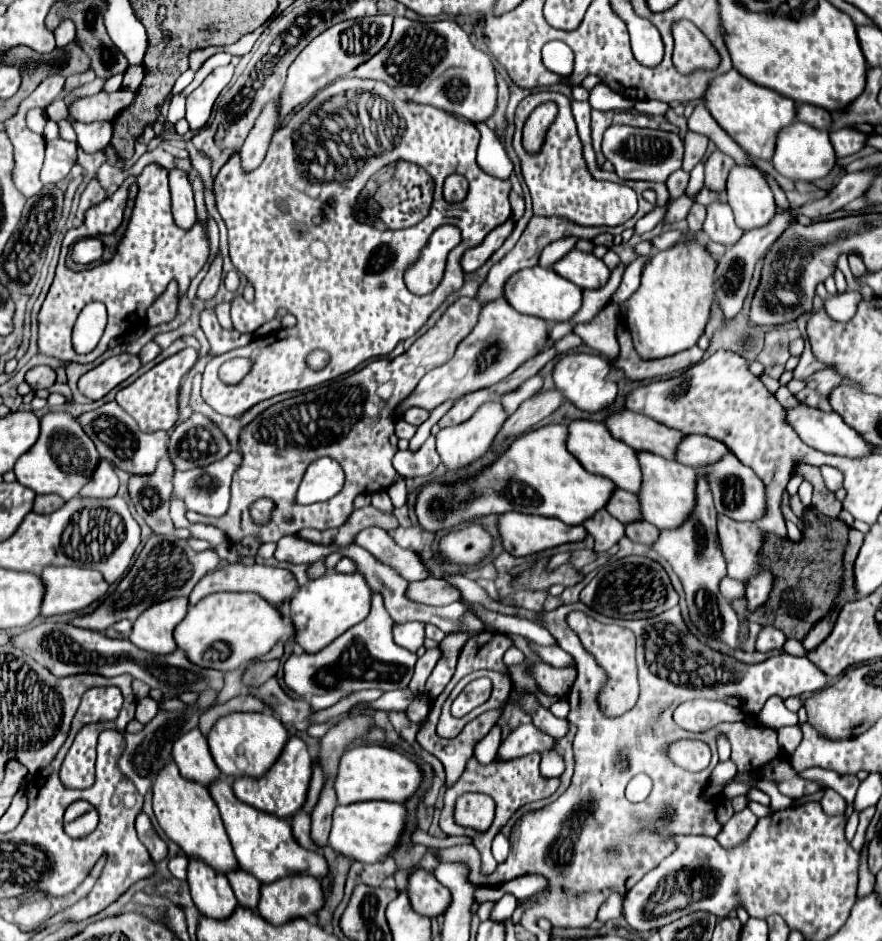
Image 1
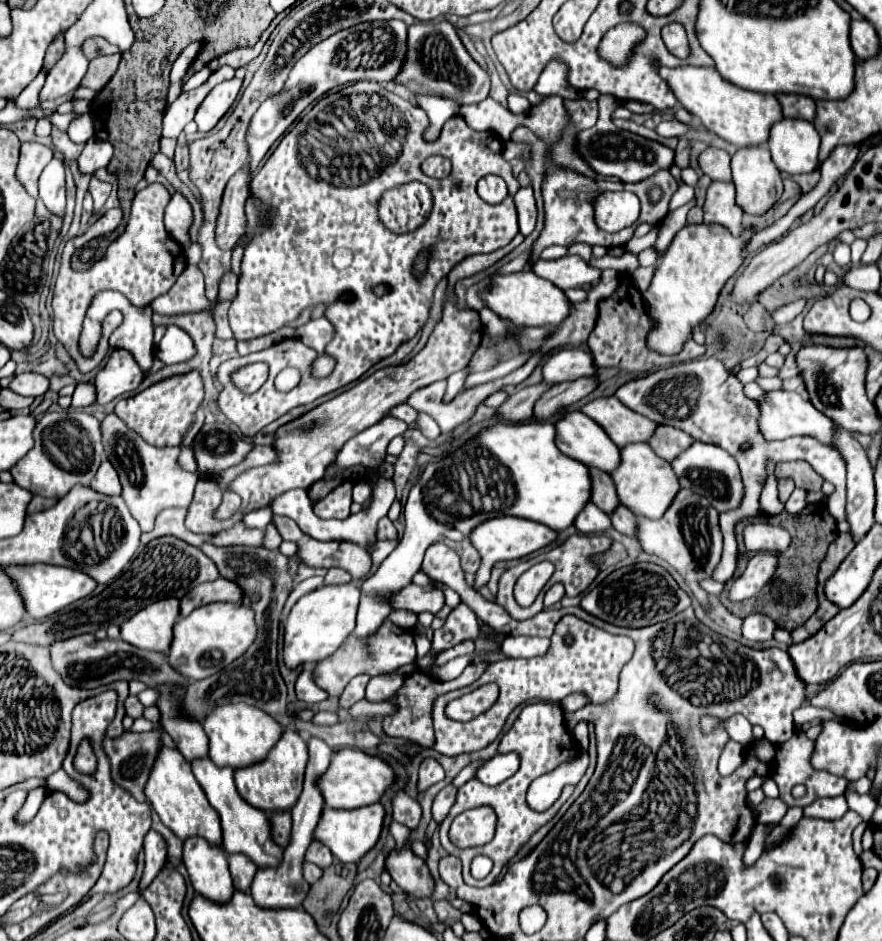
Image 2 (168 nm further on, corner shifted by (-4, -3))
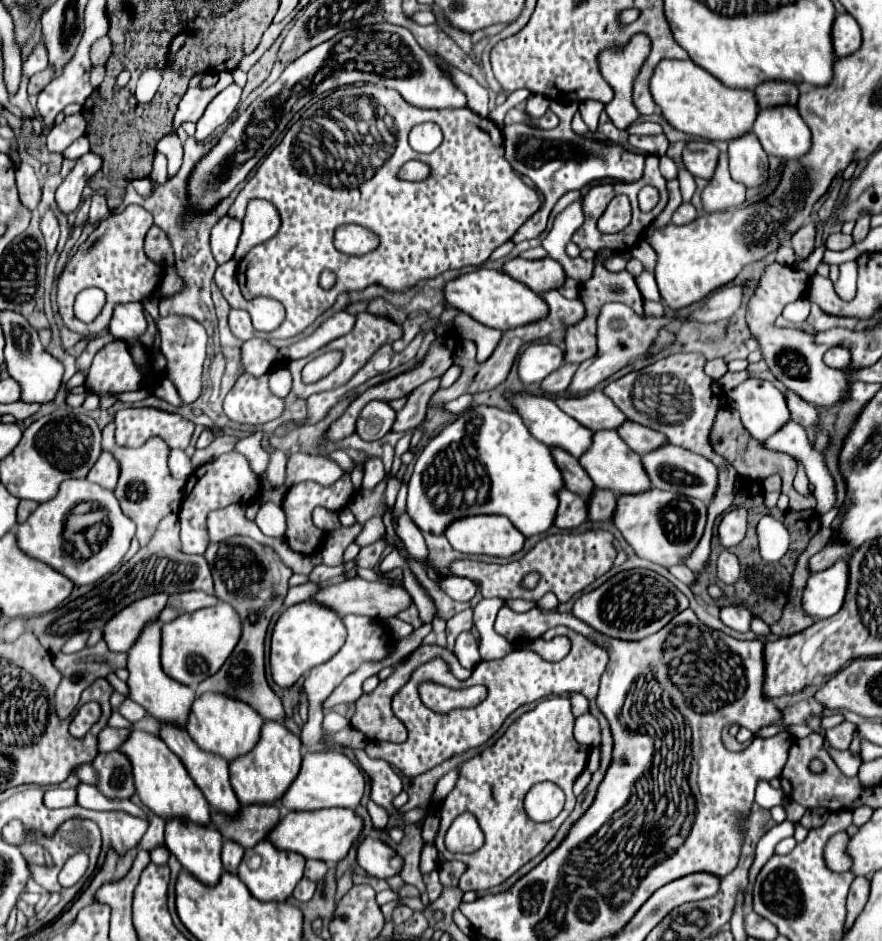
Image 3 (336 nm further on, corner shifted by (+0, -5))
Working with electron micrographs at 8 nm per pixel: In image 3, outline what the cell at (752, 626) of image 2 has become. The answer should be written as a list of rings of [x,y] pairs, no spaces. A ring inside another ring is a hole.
[[[723,606],[719,610],[719,618],[725,626],[739,630],[739,632],[747,632],[749,630],[749,620],[751,620],[751,612],[745,606]]]

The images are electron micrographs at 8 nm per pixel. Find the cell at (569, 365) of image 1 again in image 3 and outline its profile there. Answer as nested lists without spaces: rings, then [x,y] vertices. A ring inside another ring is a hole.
[[[549,342],[529,344],[517,356],[517,372],[523,384],[541,382],[547,374],[557,370],[563,364],[563,352],[559,346]]]

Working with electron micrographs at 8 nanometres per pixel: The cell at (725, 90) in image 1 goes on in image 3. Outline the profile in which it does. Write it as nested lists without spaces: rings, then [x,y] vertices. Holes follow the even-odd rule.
[[[663,60],[655,66],[649,90],[665,122],[675,130],[705,140],[733,140],[753,128],[759,106],[753,90],[725,86],[691,60]]]

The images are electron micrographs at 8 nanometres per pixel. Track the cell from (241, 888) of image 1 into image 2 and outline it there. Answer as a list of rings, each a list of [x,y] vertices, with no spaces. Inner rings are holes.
[[[229,854],[229,870],[235,888],[241,892],[249,892],[249,884],[253,884],[257,866],[241,854]]]

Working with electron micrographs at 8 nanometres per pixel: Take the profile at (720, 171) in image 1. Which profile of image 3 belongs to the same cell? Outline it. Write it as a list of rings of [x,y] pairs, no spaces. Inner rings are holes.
[[[687,142],[683,148],[683,164],[685,168],[699,178],[709,180],[715,172],[717,166],[717,158],[719,158],[719,150],[717,146],[713,146],[711,142]]]

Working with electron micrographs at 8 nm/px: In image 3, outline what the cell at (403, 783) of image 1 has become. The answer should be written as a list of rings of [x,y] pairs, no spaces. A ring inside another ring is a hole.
[[[333,748],[321,752],[307,752],[303,756],[303,764],[297,778],[283,794],[281,804],[287,810],[295,810],[295,812],[313,812],[313,810],[333,808],[333,806],[355,808],[361,800],[363,790],[365,790],[365,776],[361,768],[355,762],[351,762],[343,752]]]

